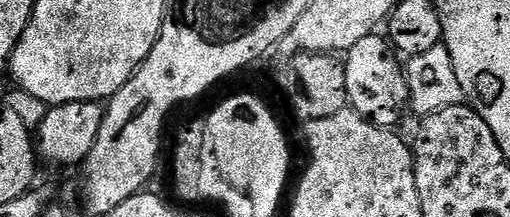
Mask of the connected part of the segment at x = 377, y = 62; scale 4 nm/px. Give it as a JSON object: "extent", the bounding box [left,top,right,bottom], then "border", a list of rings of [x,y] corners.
{"extent":[344,35,408,129],"border":[[[380,35],[361,39],[348,50],[344,70],[348,92],[347,104],[358,115],[373,121],[375,125],[381,125],[383,129],[396,127],[400,121],[400,112],[408,105],[408,75],[391,44]]]}

